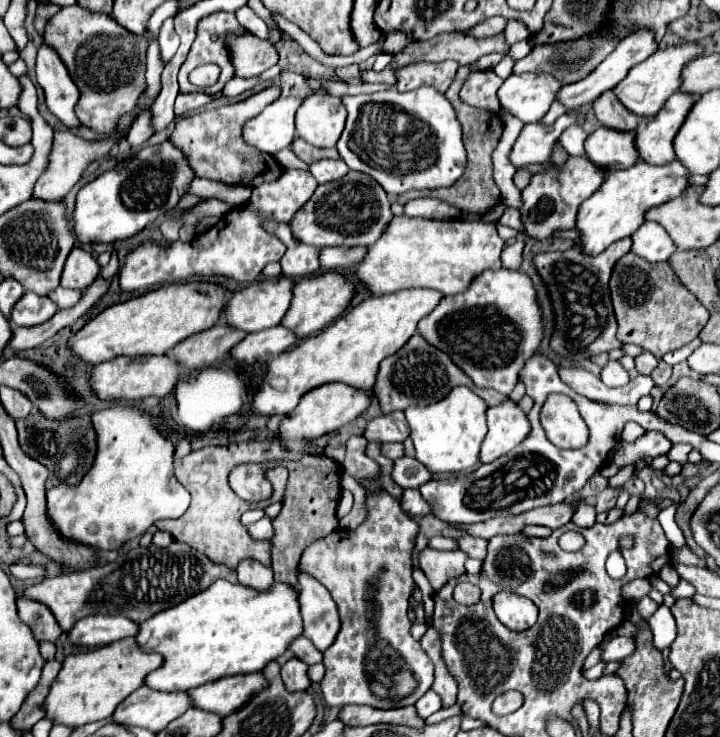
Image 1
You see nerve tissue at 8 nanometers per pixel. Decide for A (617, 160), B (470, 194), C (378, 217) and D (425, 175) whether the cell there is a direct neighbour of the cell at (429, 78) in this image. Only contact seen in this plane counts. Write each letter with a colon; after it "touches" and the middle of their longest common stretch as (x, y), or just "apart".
A: apart
B: touches (452, 79)
C: apart
D: touches (418, 88)

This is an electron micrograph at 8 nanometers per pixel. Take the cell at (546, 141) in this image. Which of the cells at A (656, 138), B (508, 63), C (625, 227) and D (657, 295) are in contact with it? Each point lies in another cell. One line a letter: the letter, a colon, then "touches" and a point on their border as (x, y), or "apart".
A: apart
B: apart
C: apart
D: apart

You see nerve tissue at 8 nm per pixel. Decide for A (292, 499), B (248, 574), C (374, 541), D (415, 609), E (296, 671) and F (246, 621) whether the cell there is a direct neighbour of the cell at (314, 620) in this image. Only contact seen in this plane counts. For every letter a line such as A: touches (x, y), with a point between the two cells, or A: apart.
A: touches (296, 577)
B: apart
C: touches (331, 598)
D: apart
E: apart
F: touches (299, 611)

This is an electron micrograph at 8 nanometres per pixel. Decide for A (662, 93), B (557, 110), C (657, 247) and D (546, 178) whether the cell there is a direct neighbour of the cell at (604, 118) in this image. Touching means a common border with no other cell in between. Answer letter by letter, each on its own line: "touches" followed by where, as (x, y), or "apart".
A: touches (623, 104)
B: apart
C: apart
D: apart

